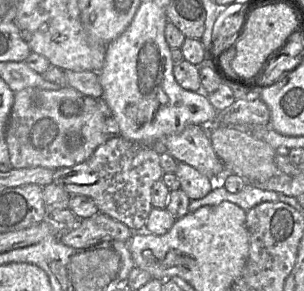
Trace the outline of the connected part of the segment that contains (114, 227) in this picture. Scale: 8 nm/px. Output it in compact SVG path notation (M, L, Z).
M98 212L77 221L74 228L62 233L59 239L63 244L77 249L110 240L128 242L134 233L122 222Z

